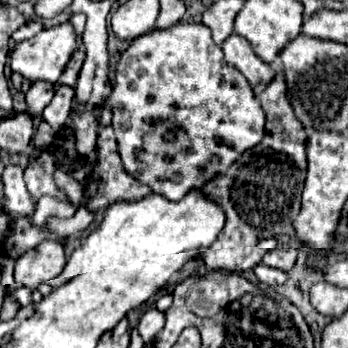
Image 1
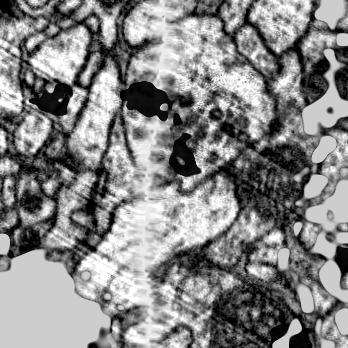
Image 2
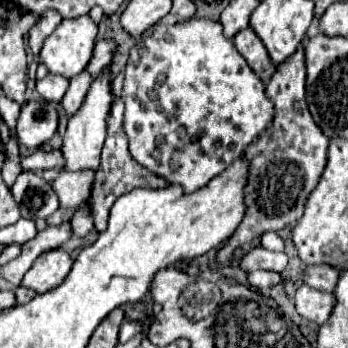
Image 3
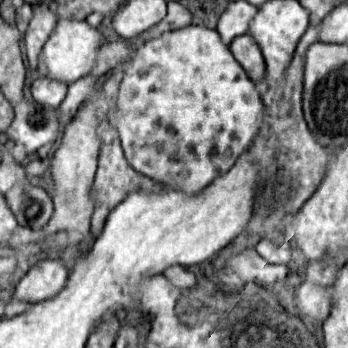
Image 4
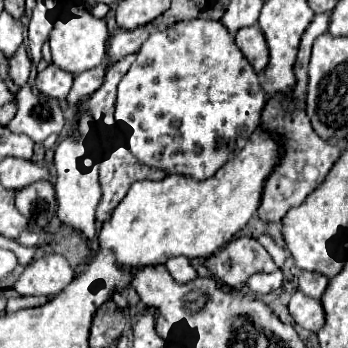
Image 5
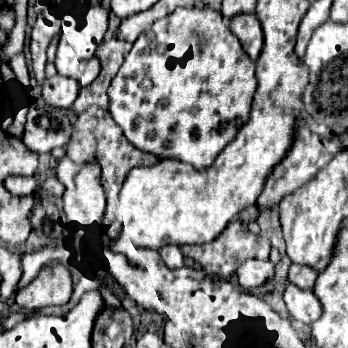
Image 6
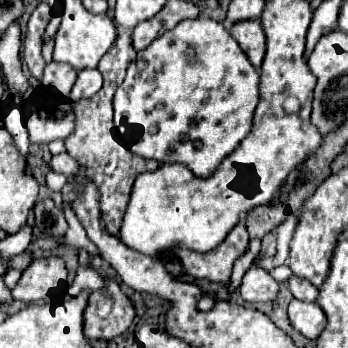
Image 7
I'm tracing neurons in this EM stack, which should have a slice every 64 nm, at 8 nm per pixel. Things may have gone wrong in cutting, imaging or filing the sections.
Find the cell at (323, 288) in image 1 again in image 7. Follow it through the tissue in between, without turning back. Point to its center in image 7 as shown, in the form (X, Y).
(308, 318)

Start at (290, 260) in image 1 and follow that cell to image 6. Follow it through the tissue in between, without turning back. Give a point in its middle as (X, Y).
(234, 246)

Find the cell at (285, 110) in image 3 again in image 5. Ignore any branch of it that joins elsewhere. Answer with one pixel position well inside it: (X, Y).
(306, 159)

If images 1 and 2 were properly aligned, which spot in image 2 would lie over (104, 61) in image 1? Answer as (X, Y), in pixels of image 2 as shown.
(115, 66)

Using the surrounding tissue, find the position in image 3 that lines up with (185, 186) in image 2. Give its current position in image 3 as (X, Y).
(185, 192)

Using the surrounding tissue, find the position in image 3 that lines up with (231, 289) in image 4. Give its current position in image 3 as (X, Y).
(235, 282)

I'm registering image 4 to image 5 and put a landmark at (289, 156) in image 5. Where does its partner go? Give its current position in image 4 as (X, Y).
(285, 163)

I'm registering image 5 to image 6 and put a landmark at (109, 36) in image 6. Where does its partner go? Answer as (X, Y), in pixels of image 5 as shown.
(113, 47)

